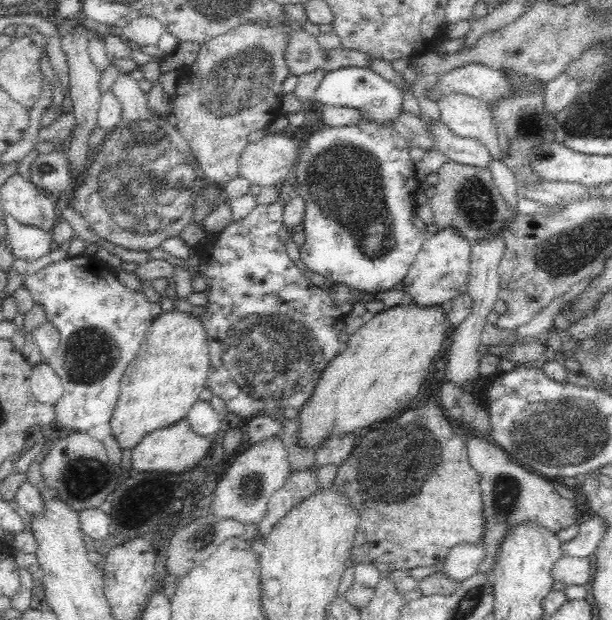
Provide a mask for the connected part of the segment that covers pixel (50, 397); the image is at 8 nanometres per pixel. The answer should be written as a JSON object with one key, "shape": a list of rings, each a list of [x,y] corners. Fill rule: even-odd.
{"shape":[[[47,361],[33,366],[29,384],[38,402],[55,405],[64,392],[64,387],[56,371]]]}

